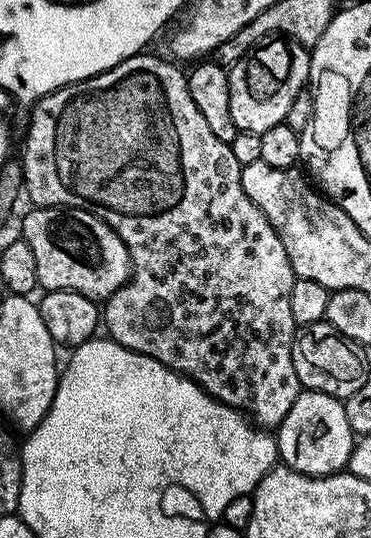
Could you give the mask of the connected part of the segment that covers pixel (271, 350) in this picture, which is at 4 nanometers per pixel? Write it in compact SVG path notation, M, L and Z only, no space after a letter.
M142 53L133 55L127 61L123 61L119 65L115 65L110 71L99 73L95 77L85 79L81 83L68 83L65 87L60 87L58 91L53 91L49 95L45 95L38 99L32 108L33 120L29 123L29 136L25 139L25 159L23 158L24 170L24 186L23 191L27 196L29 194L30 204L33 207L74 207L75 209L83 209L87 213L91 213L95 217L102 219L111 229L115 229L115 233L119 233L119 237L123 241L123 245L127 245L127 253L129 254L129 279L116 291L110 299L104 300L103 303L103 327L107 330L108 338L114 339L119 345L123 345L127 349L131 349L140 355L151 357L155 361L159 361L165 367L169 367L172 371L178 371L180 375L186 375L188 379L193 380L201 386L206 393L213 399L217 399L220 403L226 403L228 407L233 407L237 411L244 413L256 426L262 429L276 429L281 426L283 417L287 417L287 413L291 413L291 405L295 405L295 401L301 395L303 390L299 377L295 373L295 361L293 360L293 336L295 334L295 324L291 317L291 289L293 288L294 273L291 269L291 261L287 257L287 249L283 249L283 241L277 236L277 231L271 225L271 221L267 221L267 217L263 217L263 213L251 201L251 197L247 197L247 193L243 189L243 181L241 180L242 165L239 161L235 161L235 153L232 146L223 141L219 141L219 137L215 137L215 133L211 133L211 128L207 126L207 121L203 117L203 113L199 113L195 101L191 101L191 93L189 92L189 81L186 72L180 71L176 62L170 61L168 58L160 59L157 55L149 55L150 53Z

